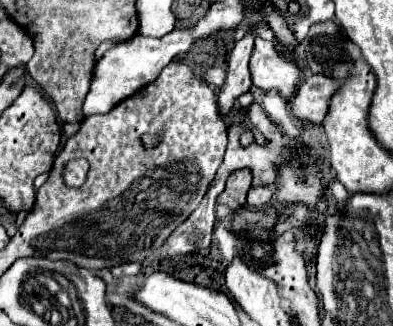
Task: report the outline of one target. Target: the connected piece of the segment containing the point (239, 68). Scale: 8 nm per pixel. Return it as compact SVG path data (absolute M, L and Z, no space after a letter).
M245 33L243 39L237 41L237 45L229 53L229 73L227 81L219 91L219 113L227 115L235 103L235 99L249 91L251 77L249 77L249 57L253 53L253 37L255 33Z

